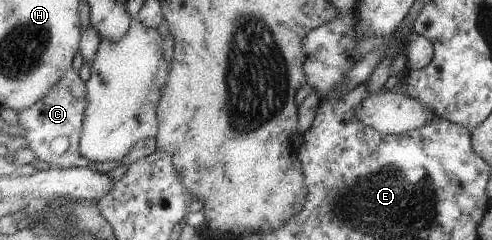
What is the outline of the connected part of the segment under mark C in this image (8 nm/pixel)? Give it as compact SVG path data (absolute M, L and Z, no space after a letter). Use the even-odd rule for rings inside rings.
M69 68L66 74L59 80L50 92L41 98L35 105L21 110L18 115L18 127L20 135L25 137L28 142L28 148L32 150L40 160L54 164L62 169L70 167L90 167L105 173L120 165L129 165L135 160L144 158L152 154L156 148L156 140L140 139L119 158L110 162L94 162L83 157L80 153L81 126L85 112L87 100L85 99L85 82L78 77L76 71Z

